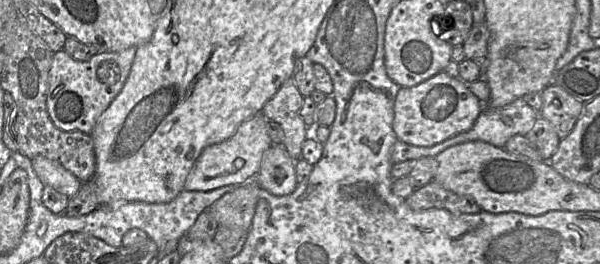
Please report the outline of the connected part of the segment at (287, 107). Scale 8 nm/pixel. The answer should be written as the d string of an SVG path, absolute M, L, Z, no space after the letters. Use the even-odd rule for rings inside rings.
M292 77L281 85L261 111L268 120L281 125L284 131L283 146L294 160L301 158L302 145L307 138L307 125L300 113L303 101L304 96Z

